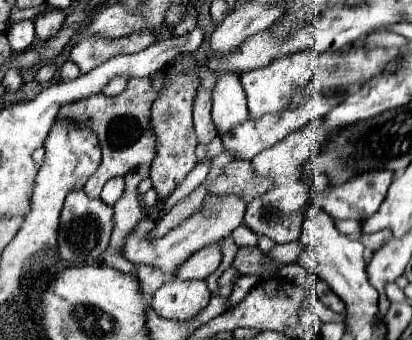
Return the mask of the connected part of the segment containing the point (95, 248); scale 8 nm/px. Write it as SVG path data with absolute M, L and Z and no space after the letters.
M73 191L71 195L67 195L65 207L61 211L61 227L59 227L61 259L71 265L99 261L109 245L111 231L113 231L113 207L105 205L101 199L87 197L83 191Z

